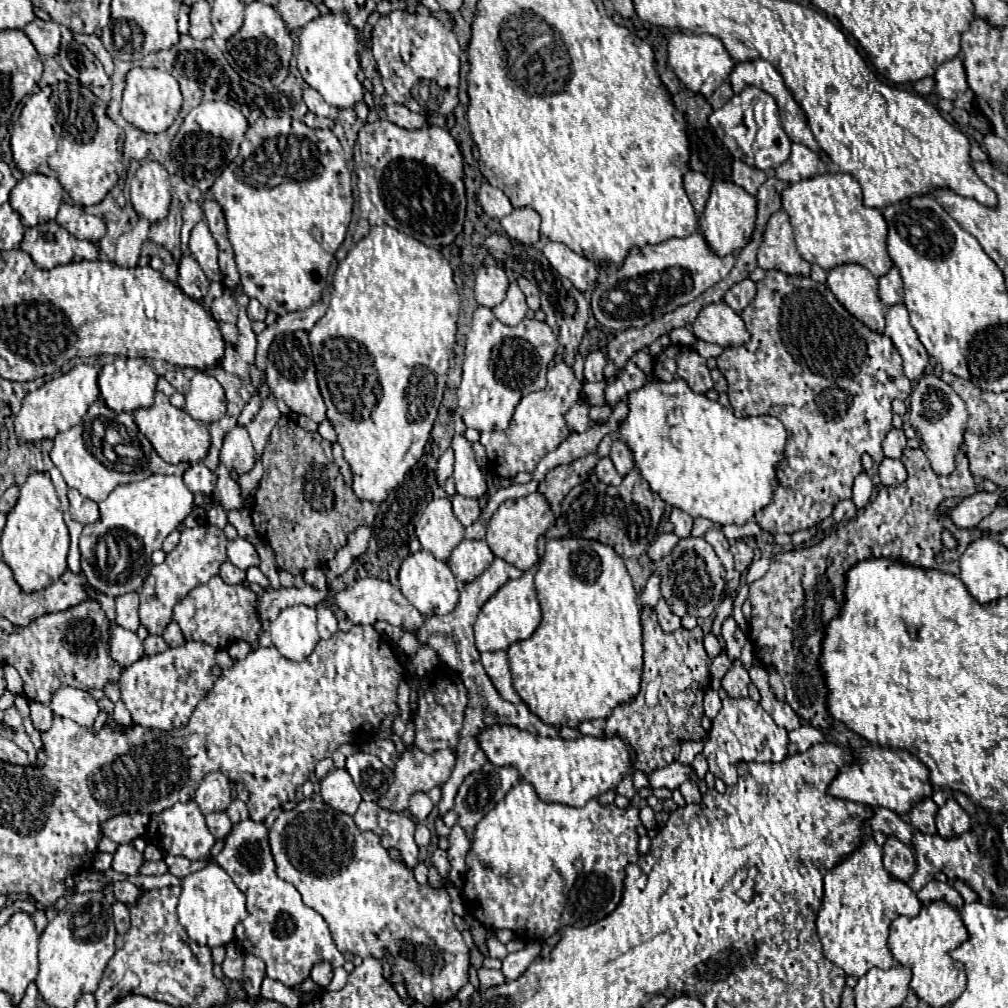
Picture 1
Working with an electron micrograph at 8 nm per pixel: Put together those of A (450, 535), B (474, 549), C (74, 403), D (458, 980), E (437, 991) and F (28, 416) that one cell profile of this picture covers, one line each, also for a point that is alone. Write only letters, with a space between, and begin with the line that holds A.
A
B
C F
D E

